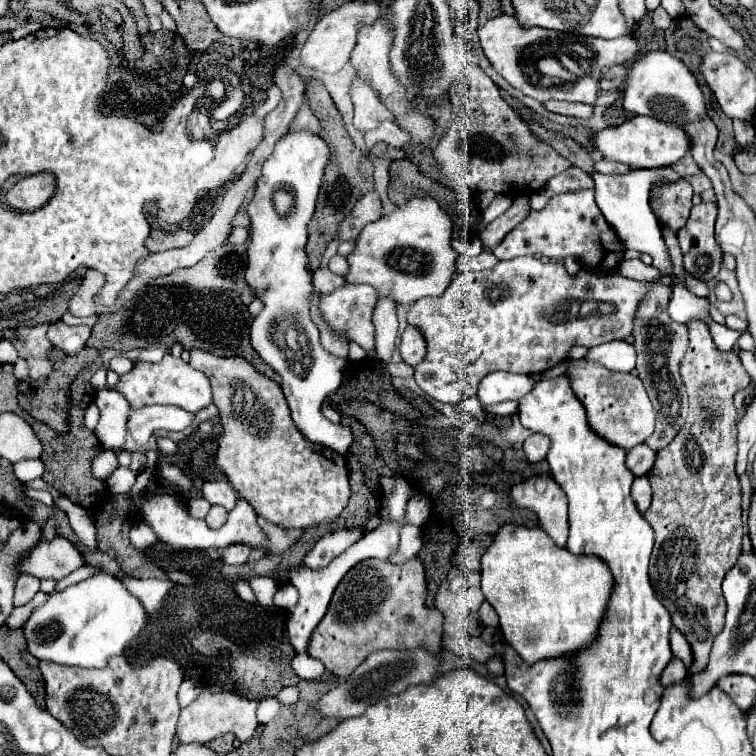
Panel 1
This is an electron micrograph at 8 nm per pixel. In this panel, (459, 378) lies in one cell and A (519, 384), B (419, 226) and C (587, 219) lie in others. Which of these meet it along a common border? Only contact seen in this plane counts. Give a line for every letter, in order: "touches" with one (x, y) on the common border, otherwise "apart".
A: touches (499, 370)
B: touches (438, 296)
C: touches (533, 256)

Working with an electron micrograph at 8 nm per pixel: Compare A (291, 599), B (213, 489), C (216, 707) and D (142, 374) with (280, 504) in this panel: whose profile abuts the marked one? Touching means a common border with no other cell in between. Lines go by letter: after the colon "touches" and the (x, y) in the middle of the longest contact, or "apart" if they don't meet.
A: apart
B: touches (234, 489)
C: apart
D: touches (206, 377)

